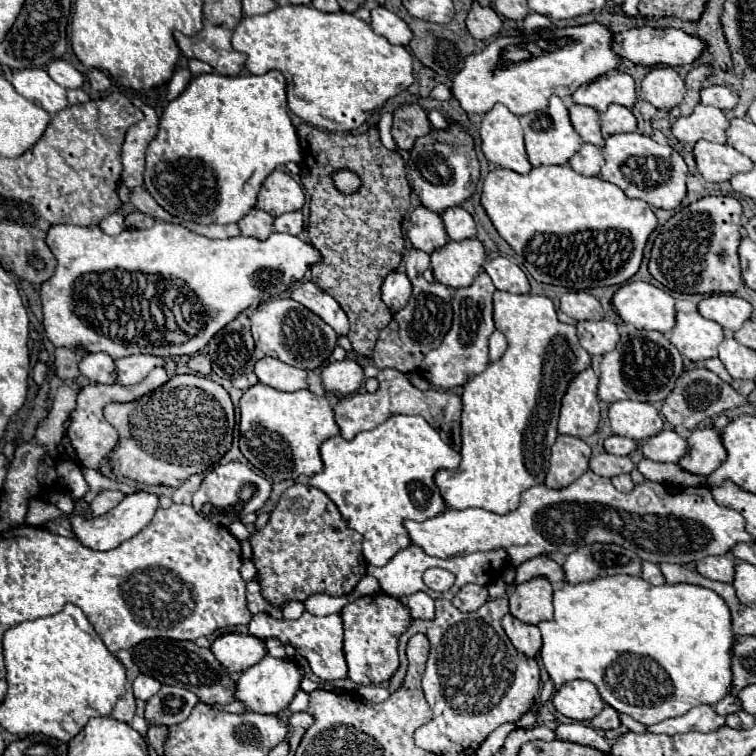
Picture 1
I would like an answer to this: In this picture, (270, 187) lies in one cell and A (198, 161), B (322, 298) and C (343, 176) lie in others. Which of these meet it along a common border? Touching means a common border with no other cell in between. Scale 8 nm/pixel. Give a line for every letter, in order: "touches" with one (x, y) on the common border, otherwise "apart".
A: touches (261, 184)
B: apart
C: apart

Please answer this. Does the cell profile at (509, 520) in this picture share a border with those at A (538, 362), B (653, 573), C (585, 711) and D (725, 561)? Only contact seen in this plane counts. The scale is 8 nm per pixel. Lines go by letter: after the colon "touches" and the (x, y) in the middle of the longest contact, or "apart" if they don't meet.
A: touches (497, 512)
B: touches (651, 562)
C: apart
D: touches (712, 555)

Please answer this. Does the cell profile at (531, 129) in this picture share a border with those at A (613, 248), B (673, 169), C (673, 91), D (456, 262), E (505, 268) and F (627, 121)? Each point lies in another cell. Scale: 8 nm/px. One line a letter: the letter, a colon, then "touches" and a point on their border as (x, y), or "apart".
A: touches (550, 165)
B: apart
C: apart
D: apart
E: apart
F: apart

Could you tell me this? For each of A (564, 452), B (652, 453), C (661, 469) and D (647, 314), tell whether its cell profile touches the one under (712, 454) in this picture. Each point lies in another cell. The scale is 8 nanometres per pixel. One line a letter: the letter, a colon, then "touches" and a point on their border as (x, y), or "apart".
A: apart
B: touches (686, 448)
C: touches (690, 472)
D: apart

